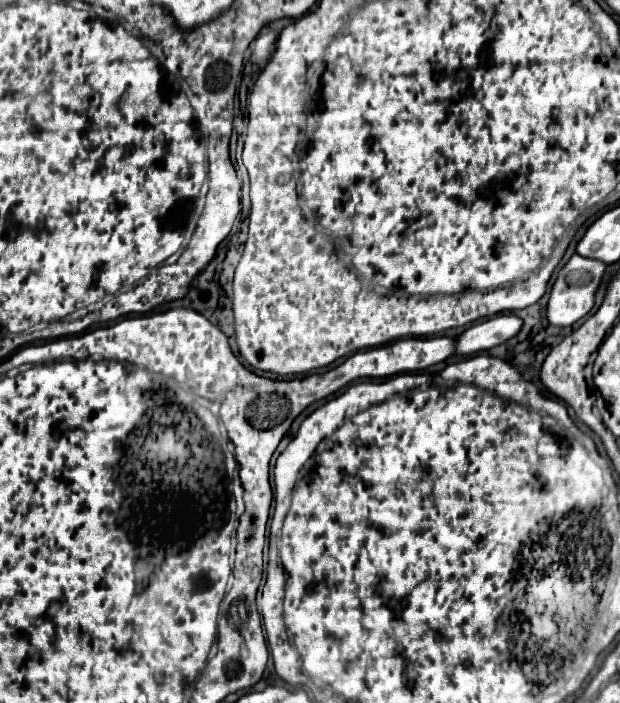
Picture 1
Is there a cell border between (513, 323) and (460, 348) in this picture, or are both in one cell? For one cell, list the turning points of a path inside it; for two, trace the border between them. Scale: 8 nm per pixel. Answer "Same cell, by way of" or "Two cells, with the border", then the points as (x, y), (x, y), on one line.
Same cell, by way of (477, 340)

